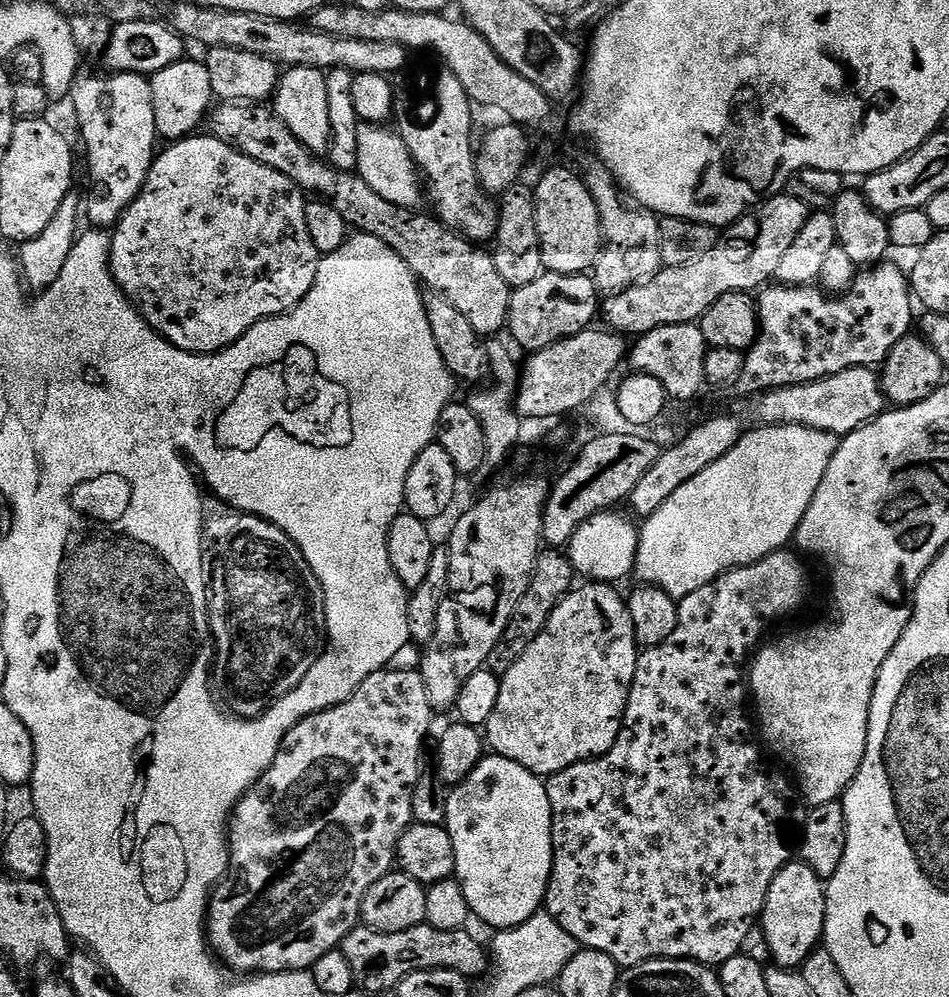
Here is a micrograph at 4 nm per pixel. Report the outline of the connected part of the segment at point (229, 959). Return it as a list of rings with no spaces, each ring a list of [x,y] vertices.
[[[395,668],[370,674],[370,678],[366,678],[366,682],[358,686],[358,690],[349,700],[298,722],[298,726],[294,726],[294,730],[286,734],[284,747],[272,765],[236,805],[236,810],[230,818],[230,872],[233,877],[236,875],[236,881],[232,884],[232,892],[213,891],[206,921],[206,935],[211,951],[233,973],[263,974],[302,972],[311,969],[326,953],[335,952],[343,945],[346,934],[350,934],[352,929],[361,923],[362,902],[370,886],[374,886],[378,878],[393,871],[398,860],[396,851],[402,834],[414,823],[412,807],[414,790],[418,786],[418,778],[422,771],[420,755],[424,752],[424,739],[432,728],[434,715],[430,694],[426,694],[426,682],[420,677],[419,671],[403,672],[402,669]]]

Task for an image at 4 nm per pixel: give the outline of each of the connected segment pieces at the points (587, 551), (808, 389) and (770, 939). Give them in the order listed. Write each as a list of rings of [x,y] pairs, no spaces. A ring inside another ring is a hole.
[[[609,510],[607,512],[599,512],[594,518],[590,518],[581,528],[574,534],[572,543],[567,545],[566,554],[572,559],[577,573],[585,581],[588,582],[620,582],[616,580],[624,580],[627,576],[631,577],[636,570],[636,555],[638,554],[638,546],[640,545],[640,528],[635,519],[627,520],[624,516],[619,516],[619,511]]]
[[[875,367],[851,368],[842,370],[842,374],[834,374],[809,384],[774,388],[771,392],[763,393],[756,402],[756,416],[761,425],[806,426],[831,432],[837,438],[849,436],[854,430],[876,420],[886,410],[882,376]]]
[[[789,862],[770,882],[764,903],[762,927],[768,943],[771,963],[778,968],[799,969],[810,953],[821,947],[826,918],[826,884],[811,866]]]

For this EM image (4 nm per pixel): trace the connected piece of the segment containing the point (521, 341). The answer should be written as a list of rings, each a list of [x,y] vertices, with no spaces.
[[[545,271],[544,276],[530,282],[530,286],[513,291],[506,332],[516,339],[517,349],[525,348],[528,354],[541,352],[559,340],[589,331],[593,327],[592,319],[595,316],[597,319],[601,304],[601,293],[591,275],[571,276]]]

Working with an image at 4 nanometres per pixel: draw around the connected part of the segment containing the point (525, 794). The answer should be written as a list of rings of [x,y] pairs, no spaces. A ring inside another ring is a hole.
[[[485,755],[476,769],[462,783],[455,785],[448,792],[446,818],[444,819],[443,827],[447,828],[450,834],[450,842],[454,842],[455,879],[459,880],[462,886],[462,894],[466,894],[468,911],[475,919],[477,916],[482,923],[489,924],[492,930],[507,930],[522,926],[522,922],[526,922],[541,911],[544,895],[548,893],[548,880],[552,876],[552,803],[548,797],[545,781],[541,777],[535,776],[533,772],[526,770],[526,766],[518,766],[518,762],[514,762],[505,756]]]

